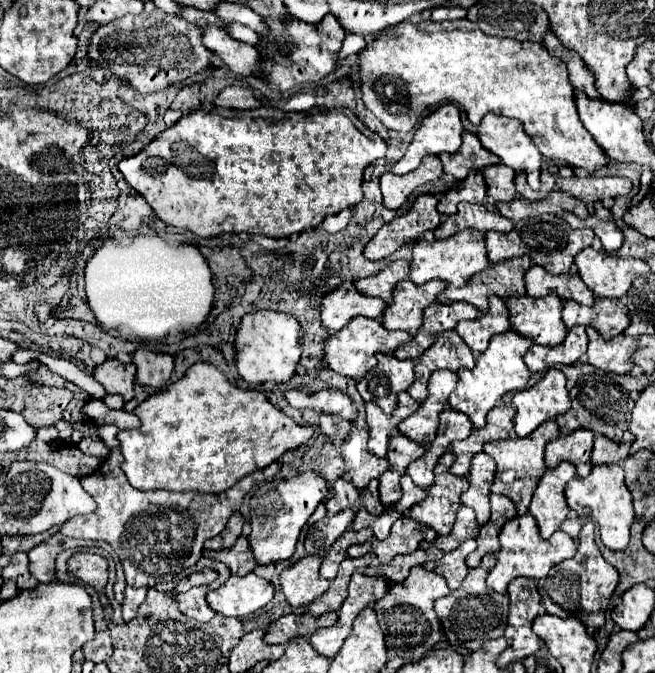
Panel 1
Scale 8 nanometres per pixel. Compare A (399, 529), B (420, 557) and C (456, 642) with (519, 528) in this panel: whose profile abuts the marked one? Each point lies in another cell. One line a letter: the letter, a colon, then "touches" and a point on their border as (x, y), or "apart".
A: apart
B: apart
C: touches (489, 574)

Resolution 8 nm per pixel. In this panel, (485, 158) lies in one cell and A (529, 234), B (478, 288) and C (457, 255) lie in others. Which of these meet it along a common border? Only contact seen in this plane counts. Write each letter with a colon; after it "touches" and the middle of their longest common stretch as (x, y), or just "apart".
A: apart
B: apart
C: apart

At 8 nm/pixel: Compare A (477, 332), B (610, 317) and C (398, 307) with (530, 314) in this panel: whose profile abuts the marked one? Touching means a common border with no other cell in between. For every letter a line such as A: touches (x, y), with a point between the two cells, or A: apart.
A: touches (508, 313)
B: touches (561, 316)
C: apart

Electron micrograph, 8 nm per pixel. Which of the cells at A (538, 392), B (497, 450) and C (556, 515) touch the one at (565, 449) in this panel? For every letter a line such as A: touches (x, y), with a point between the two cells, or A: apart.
A: apart
B: touches (544, 449)
C: touches (567, 461)

